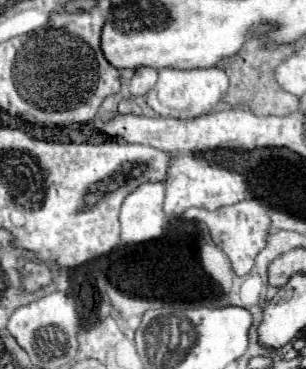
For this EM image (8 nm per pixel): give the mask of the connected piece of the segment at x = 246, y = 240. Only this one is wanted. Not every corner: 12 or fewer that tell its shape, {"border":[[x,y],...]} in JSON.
{"border":[[258,200],[192,208],[238,276],[268,244],[272,220]]}

